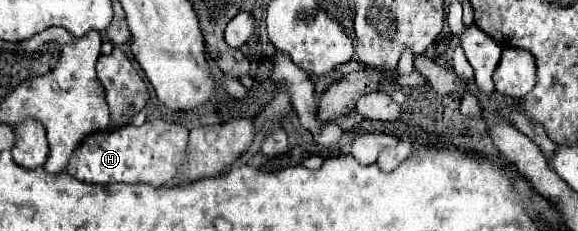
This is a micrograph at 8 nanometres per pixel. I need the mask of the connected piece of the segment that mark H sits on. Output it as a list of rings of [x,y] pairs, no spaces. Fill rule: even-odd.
[[[153,120],[143,126],[123,126],[113,130],[109,136],[89,136],[83,140],[79,150],[69,162],[67,172],[91,184],[137,183],[143,182],[151,186],[163,186],[177,176],[181,166],[187,160],[187,126],[169,120]]]

